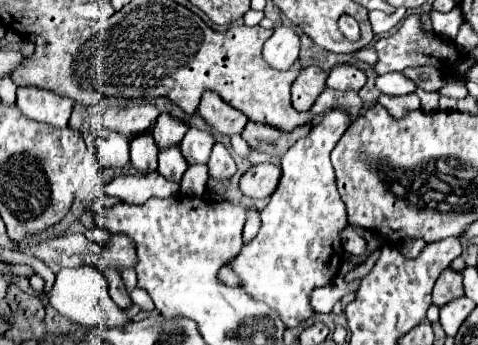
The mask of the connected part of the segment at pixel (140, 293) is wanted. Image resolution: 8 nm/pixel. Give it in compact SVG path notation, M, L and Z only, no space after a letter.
M134 288L134 292L130 294L130 298L132 298L132 302L134 302L134 304L138 304L142 310L146 310L146 312L154 310L154 302L150 300L148 292L144 292L142 288Z

